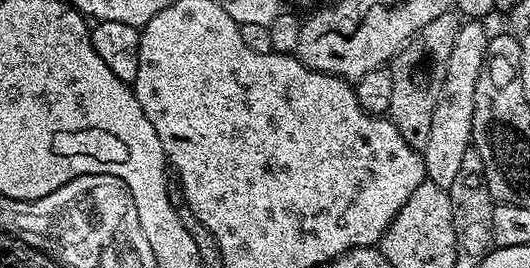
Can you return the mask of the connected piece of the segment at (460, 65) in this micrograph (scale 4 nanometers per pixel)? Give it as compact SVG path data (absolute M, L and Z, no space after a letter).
M466 20L455 35L451 60L447 63L447 79L443 79L443 91L435 107L435 116L431 118L431 132L427 138L427 147L423 151L426 178L446 191L455 180L463 154L471 148L473 139L475 83L479 83L479 71L483 71L485 59L489 56L491 36L490 30L485 30L481 25L483 24L480 20Z

